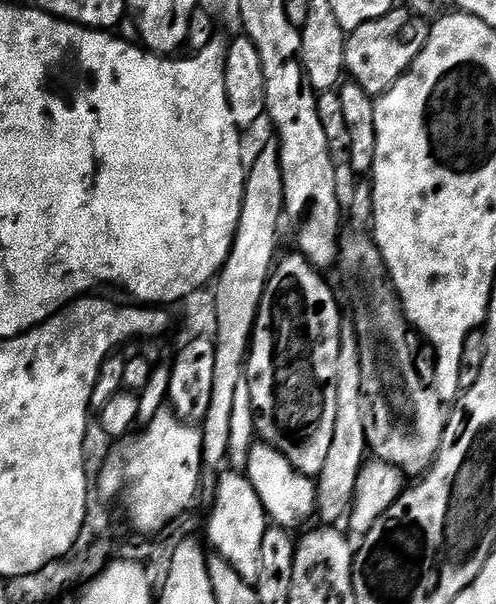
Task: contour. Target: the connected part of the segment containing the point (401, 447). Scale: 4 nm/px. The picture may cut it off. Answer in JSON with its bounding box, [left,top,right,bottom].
[337,230,447,478]

